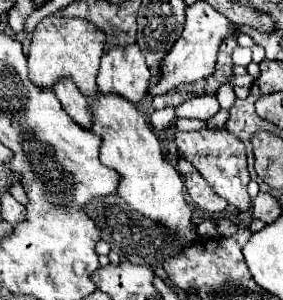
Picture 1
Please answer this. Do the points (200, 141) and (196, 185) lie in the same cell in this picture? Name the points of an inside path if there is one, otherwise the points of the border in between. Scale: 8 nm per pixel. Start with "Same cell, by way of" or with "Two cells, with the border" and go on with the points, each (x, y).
Two cells, with the border (178, 158), (184, 158), (186, 161), (189, 161), (196, 168), (196, 171), (204, 177), (211, 190), (214, 190), (214, 193), (222, 197)

